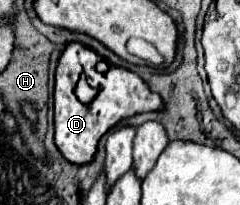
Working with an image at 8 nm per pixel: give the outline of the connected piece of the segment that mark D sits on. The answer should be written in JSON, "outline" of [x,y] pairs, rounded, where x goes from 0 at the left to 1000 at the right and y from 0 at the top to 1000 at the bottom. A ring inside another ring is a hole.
{"outline":[[[279,205],[229,341],[229,702],[254,732],[254,751],[304,790],[304,800],[363,800],[379,790],[413,673],[479,615],[496,585],[579,556],[579,546],[629,546],[663,537],[679,517],[679,488],[663,459],[629,449],[621,420],[588,371],[571,371],[546,341],[454,322],[438,361],[396,341],[396,312],[413,302],[413,263],[379,244],[371,224],[338,205]],[[354,361],[363,400],[413,439],[413,459],[371,498],[346,507],[313,468],[313,410],[329,371]]]}

